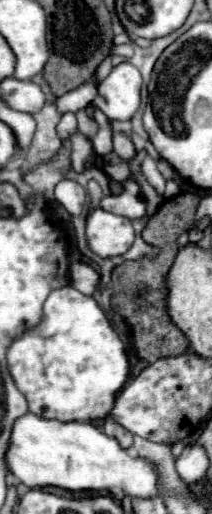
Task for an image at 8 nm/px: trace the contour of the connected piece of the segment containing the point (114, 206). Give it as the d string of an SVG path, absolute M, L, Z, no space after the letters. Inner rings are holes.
M125 180L123 192L119 196L103 198L101 208L107 212L113 212L113 214L131 218L131 220L141 220L141 218L145 218L145 212L147 212L147 204L145 204L135 180Z

